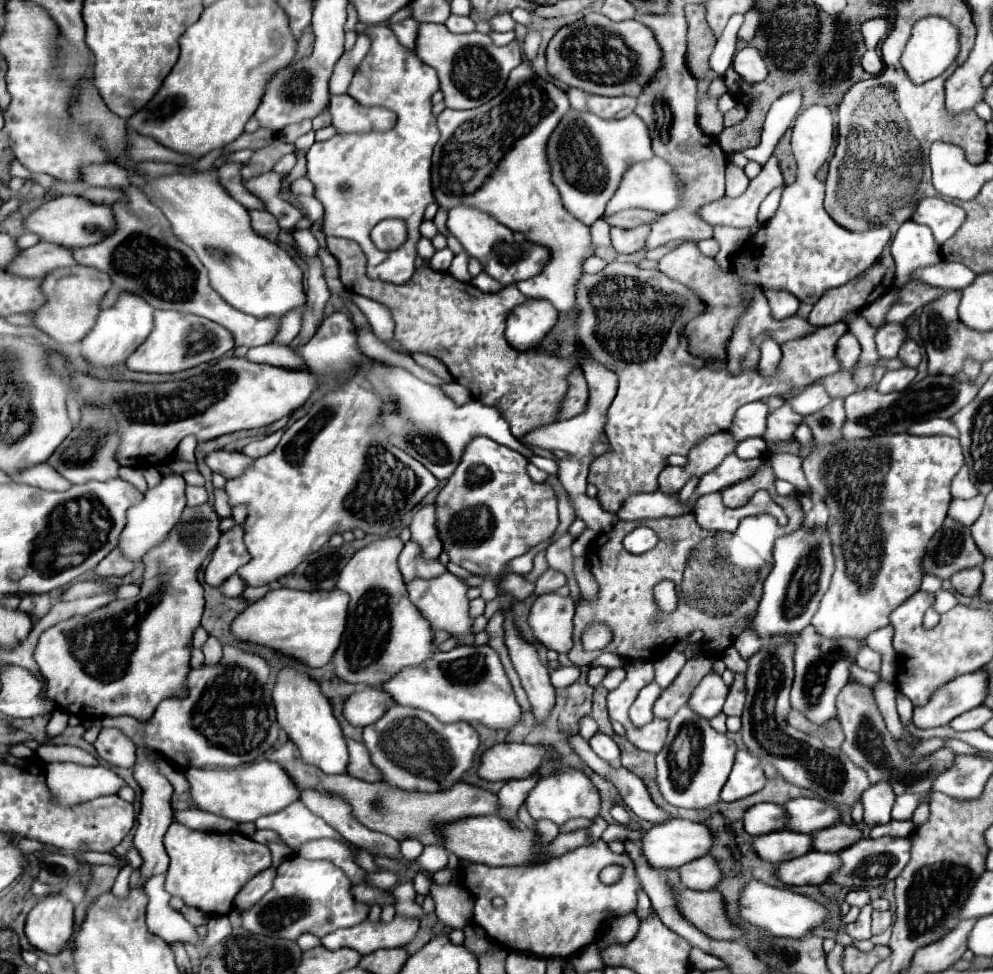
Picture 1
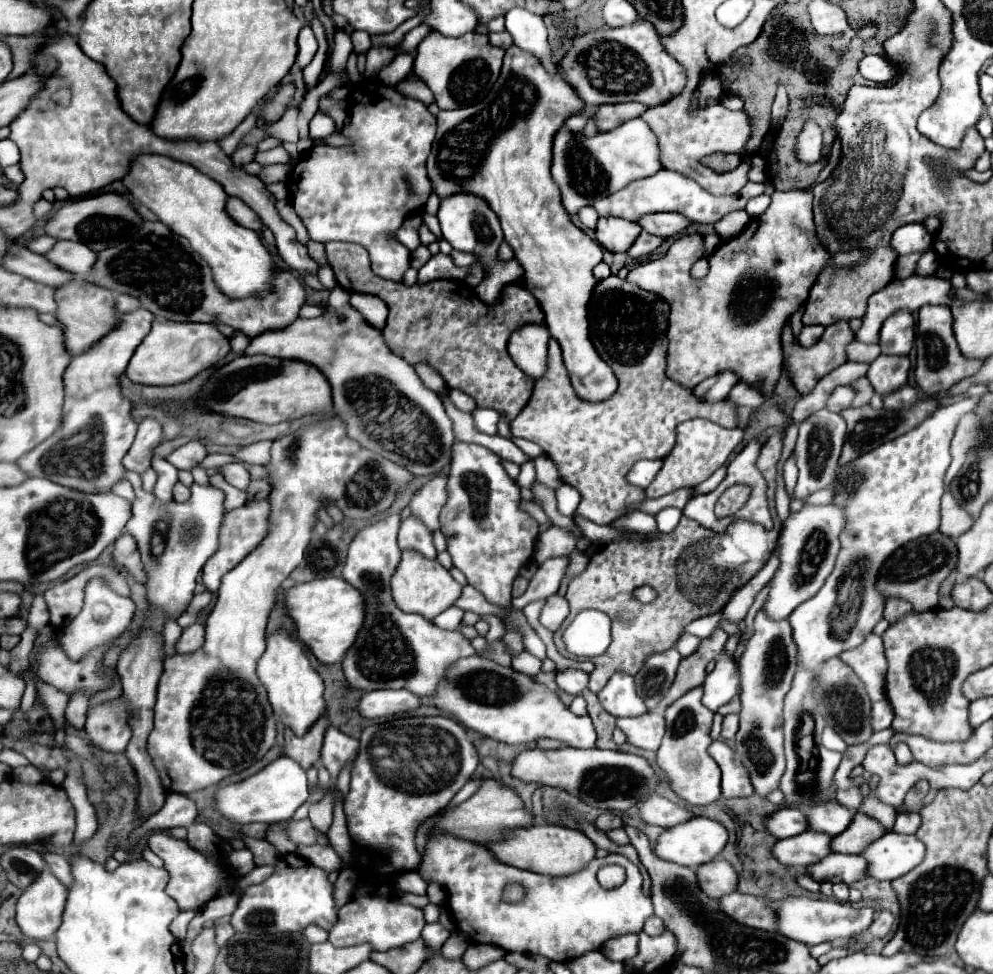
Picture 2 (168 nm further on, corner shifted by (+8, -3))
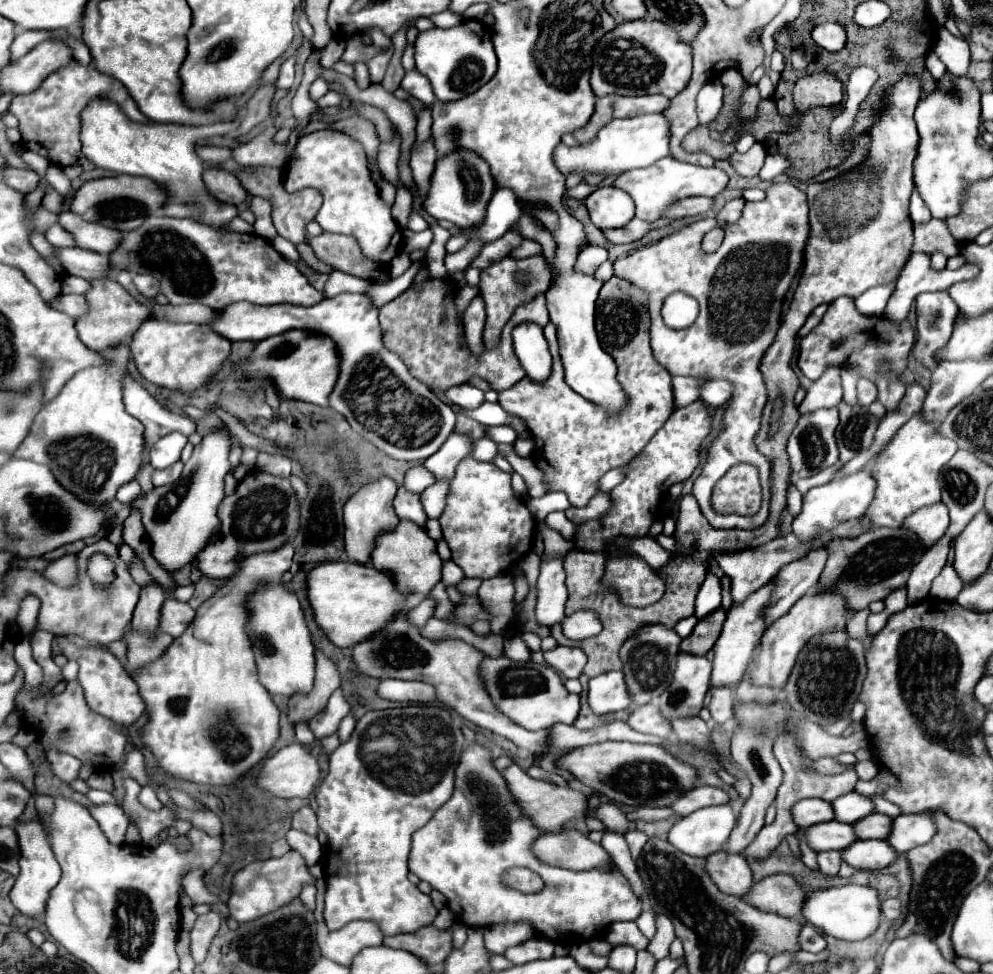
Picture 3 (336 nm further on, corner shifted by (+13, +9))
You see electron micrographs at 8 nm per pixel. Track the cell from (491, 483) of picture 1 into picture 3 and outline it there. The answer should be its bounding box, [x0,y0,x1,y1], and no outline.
[439,455,535,579]

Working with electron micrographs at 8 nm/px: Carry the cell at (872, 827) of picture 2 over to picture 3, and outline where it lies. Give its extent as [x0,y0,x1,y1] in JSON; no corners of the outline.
[853,813,893,839]

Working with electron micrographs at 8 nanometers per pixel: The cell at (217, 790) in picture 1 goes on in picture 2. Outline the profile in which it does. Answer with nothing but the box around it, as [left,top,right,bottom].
[214,757,308,825]

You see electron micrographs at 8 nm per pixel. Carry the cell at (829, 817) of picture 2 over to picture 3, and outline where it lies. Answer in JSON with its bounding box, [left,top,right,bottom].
[833,791,875,823]

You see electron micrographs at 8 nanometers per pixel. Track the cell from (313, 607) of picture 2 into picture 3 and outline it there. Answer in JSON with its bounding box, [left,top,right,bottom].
[307,561,405,647]

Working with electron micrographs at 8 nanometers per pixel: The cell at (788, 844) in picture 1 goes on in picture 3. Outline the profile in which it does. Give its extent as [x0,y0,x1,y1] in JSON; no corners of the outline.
[805,821,857,851]

